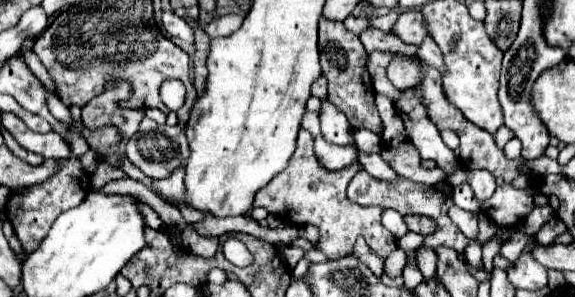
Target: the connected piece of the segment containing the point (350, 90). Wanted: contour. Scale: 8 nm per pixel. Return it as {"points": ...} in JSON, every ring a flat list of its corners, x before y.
{"points":[[328,18,320,20,320,66,322,76,328,80,328,98,334,102,348,118,352,128,366,128,380,134,382,120,374,104,374,88,370,86,370,74,366,70,366,50,356,34,346,30,342,22,330,22]]}

